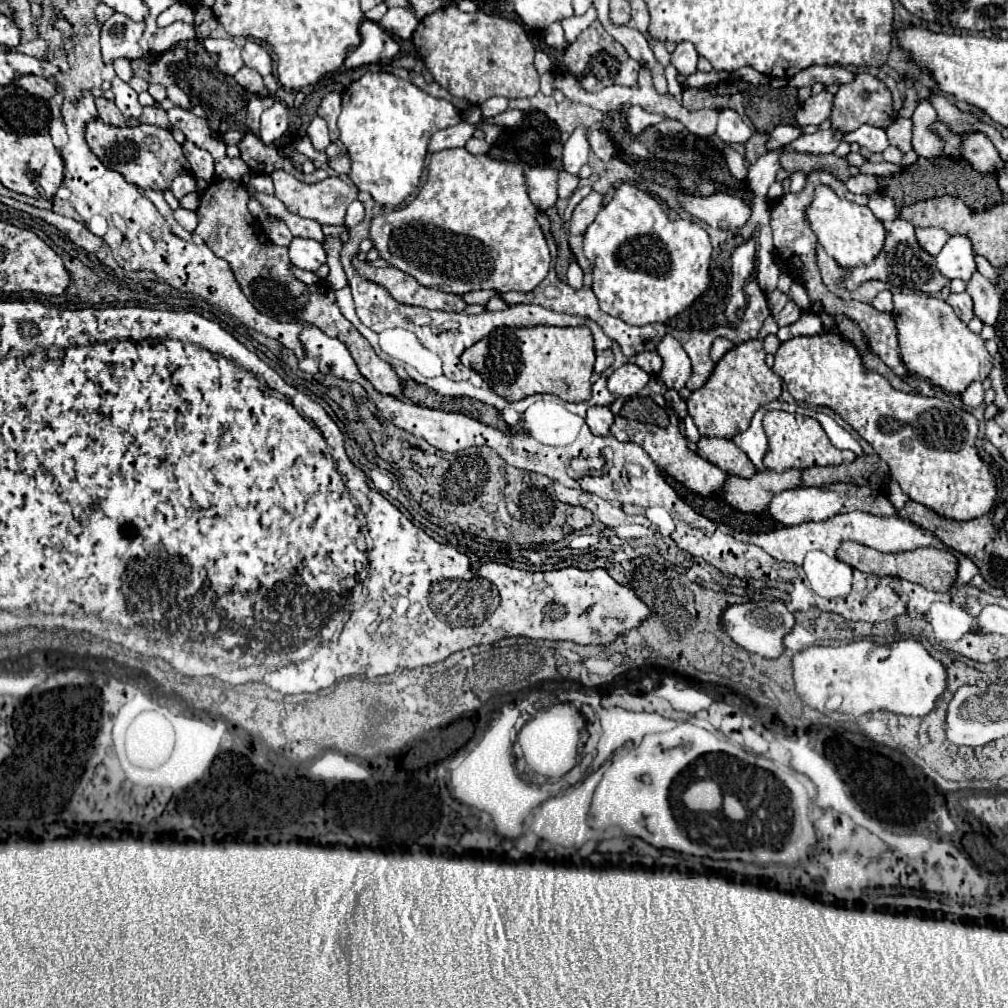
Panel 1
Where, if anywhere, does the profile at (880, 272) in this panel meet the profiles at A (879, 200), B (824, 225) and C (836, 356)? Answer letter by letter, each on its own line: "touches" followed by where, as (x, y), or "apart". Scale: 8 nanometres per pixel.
A: touches (891, 220)
B: touches (879, 252)
C: apart

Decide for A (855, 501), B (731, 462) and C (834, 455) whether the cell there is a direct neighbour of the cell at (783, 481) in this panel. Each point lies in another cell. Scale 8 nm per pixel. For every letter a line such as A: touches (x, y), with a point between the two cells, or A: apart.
A: touches (781, 492)
B: touches (742, 477)
C: touches (784, 471)

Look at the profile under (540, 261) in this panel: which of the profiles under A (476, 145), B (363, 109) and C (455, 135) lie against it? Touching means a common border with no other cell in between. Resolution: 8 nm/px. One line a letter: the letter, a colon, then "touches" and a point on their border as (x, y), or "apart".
A: touches (472, 153)
B: touches (426, 163)
C: touches (446, 148)

